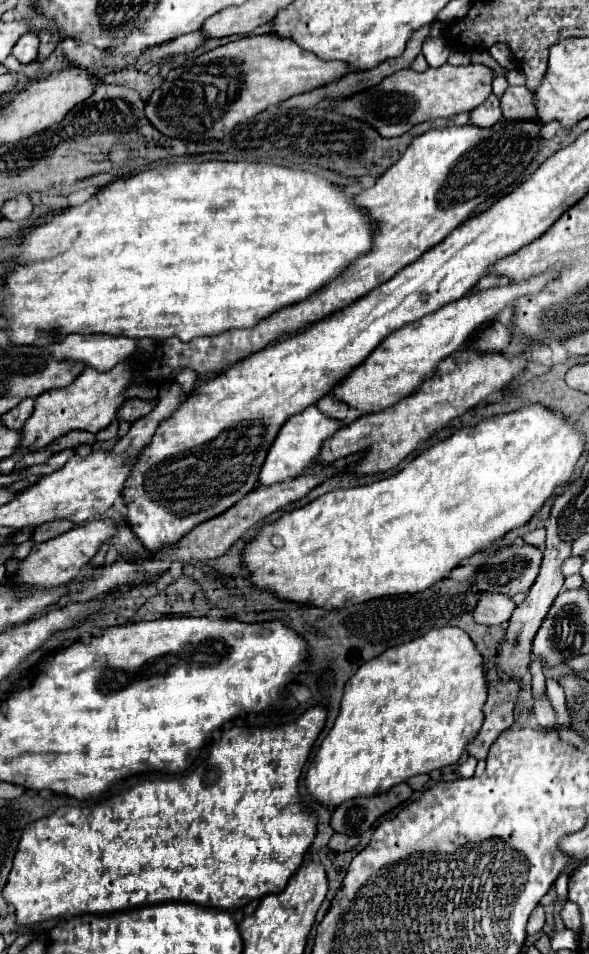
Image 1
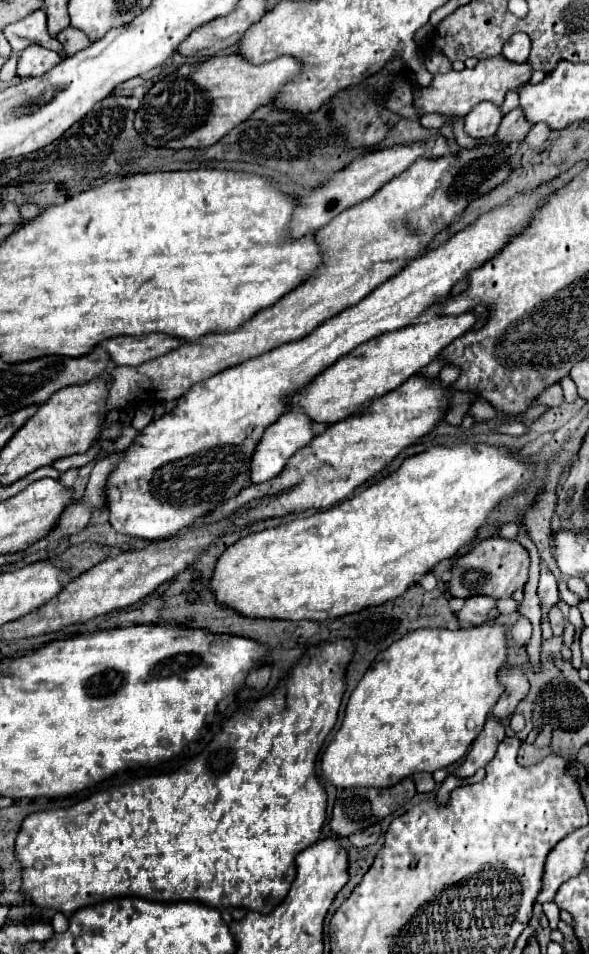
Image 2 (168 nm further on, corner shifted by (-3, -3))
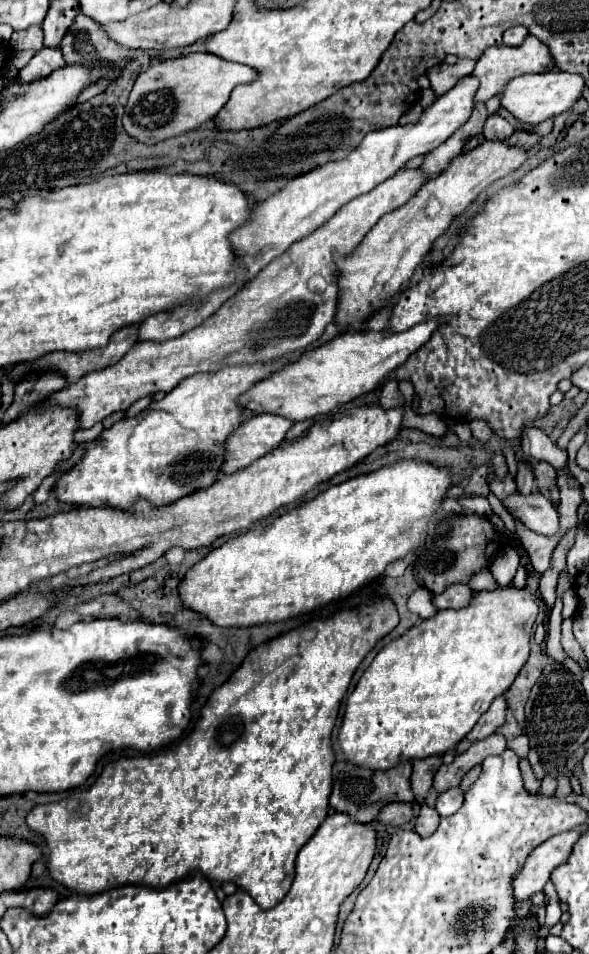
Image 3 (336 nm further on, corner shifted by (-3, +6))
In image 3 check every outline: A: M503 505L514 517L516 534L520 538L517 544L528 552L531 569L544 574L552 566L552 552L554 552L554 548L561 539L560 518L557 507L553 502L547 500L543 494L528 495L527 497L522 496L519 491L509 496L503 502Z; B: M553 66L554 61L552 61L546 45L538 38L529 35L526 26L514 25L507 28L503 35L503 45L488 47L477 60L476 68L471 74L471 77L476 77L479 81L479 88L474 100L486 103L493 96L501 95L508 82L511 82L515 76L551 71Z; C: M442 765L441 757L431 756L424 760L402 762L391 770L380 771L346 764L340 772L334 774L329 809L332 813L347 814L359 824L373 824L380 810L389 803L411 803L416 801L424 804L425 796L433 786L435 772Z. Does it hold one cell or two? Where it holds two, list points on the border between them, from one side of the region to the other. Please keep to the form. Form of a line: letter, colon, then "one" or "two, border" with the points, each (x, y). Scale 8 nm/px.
A: two, border (514, 517), (516, 516), (535, 533), (546, 536), (559, 535)
B: two, border (528, 34), (519, 45), (503, 45)
C: two, border (412, 762), (410, 788), (415, 799)

